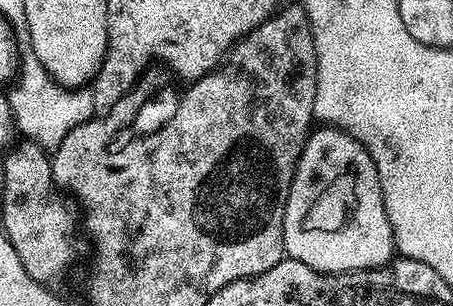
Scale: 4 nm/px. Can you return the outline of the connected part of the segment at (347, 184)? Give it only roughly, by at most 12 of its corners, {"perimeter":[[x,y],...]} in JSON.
{"perimeter":[[312,129],[283,248],[322,274],[396,253],[377,164],[346,130]]}

